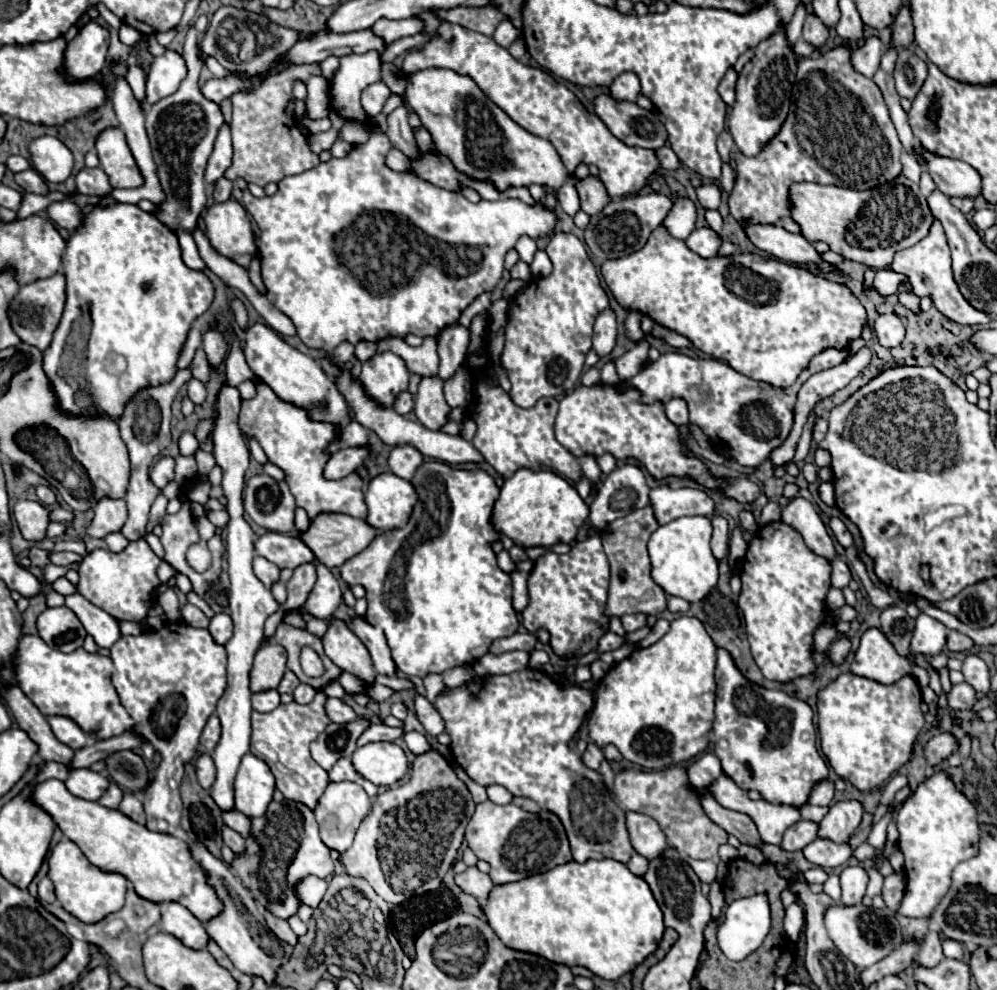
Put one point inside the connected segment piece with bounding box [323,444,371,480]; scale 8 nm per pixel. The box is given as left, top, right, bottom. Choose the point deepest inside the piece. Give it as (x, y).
(343, 462)

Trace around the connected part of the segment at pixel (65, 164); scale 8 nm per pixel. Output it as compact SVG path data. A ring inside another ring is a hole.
M39 136L29 146L33 168L47 182L65 182L73 168L73 154L55 136Z

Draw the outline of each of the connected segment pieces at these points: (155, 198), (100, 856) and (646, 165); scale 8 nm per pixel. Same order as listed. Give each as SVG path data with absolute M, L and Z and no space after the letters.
M115 78L113 84L111 84L111 102L113 102L113 110L117 114L117 120L119 120L119 128L123 130L125 138L127 138L127 144L141 168L141 174L145 178L145 184L141 188L133 188L133 190L125 190L125 192L111 192L107 194L107 198L113 198L117 202L131 202L131 204L137 204L141 198L147 198L151 200L153 204L159 204L163 202L163 190L159 186L159 178L157 178L157 168L155 168L155 162L151 158L151 148L149 148L149 138L145 134L145 120L143 120L143 112L141 112L141 106L139 102L135 100L133 96L133 90L129 86L129 82L125 78Z
M43 780L35 784L29 798L55 820L61 832L83 850L91 864L101 870L119 872L135 882L135 892L141 898L151 902L175 900L203 922L221 912L223 906L215 890L207 884L205 872L191 858L187 842L169 834L151 832L127 818L123 812L107 810L99 802L75 798L61 780Z
M443 22L437 32L439 38L407 54L403 62L403 72L413 74L415 70L435 66L449 68L459 74L469 74L477 82L477 86L513 122L517 122L527 132L549 140L555 146L569 176L575 174L575 168L579 164L597 166L605 190L613 200L615 196L635 196L647 184L649 176L661 168L655 150L643 150L639 146L627 146L625 142L619 142L619 138L615 138L595 114L587 112L573 92L555 82L549 72L521 64L509 54L507 48L499 46L491 36L473 32L451 22Z

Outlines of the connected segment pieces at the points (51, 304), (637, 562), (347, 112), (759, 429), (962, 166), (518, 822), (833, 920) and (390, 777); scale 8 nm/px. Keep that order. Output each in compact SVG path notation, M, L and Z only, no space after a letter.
M57 272L57 274L49 276L49 278L35 280L35 282L23 284L19 288L19 292L15 294L15 298L11 300L11 306L9 306L9 320L11 320L11 328L15 330L15 334L25 344L31 344L31 346L37 346L41 350L47 350L47 346L51 344L53 332L59 326L63 308L65 308L65 298L67 298L65 286L67 286L65 284L65 274Z
M645 506L641 510L633 510L627 514L627 518L617 518L611 522L603 532L603 548L609 558L611 566L611 580L609 580L609 600L605 614L609 618L621 618L623 614L661 614L667 608L667 596L665 590L655 584L651 578L651 562L647 554L647 542L649 536L659 528L657 518L653 514L653 506Z
M375 52L347 54L339 60L339 68L329 80L329 106L345 120L371 124L361 106L361 92L369 82L381 80L381 56Z
M825 350L817 354L809 366L799 374L799 378L789 388L773 388L763 382L755 382L745 374L739 374L725 362L715 358L689 358L679 352L661 354L659 360L647 362L637 376L621 382L621 388L635 388L639 392L639 402L667 404L671 398L683 398L689 406L689 422L699 426L713 448L729 458L735 458L741 466L759 466L773 448L777 448L789 434L793 424L793 404L799 388L813 374L837 366L845 360L847 350Z
M917 144L917 150L919 154L923 154L923 160L927 162L925 170L931 174L935 186L945 196L969 196L969 198L979 196L981 178L967 162L931 154L923 150L921 144Z
M491 800L481 802L467 824L465 840L479 860L489 862L489 878L495 886L547 872L571 860L571 848L563 824L549 810L541 810L541 814L529 814L515 804L499 806Z
M835 904L829 906L825 912L825 928L829 932L829 938L837 946L837 950L849 958L857 968L869 968L875 962L883 960L895 946L901 942L901 930L893 914L885 914L883 910L877 908L867 908L863 904L855 906L843 906Z
M371 742L359 746L351 756L351 762L359 776L377 786L397 784L409 768L405 752L393 742Z

